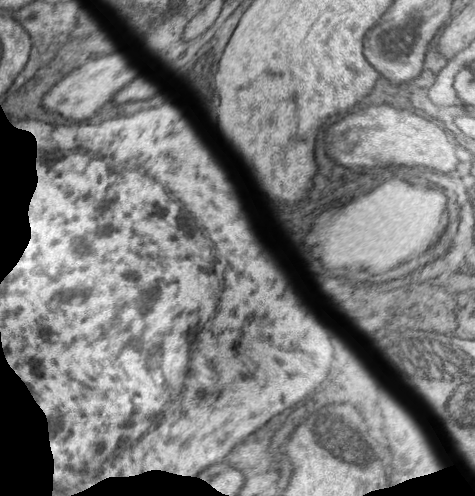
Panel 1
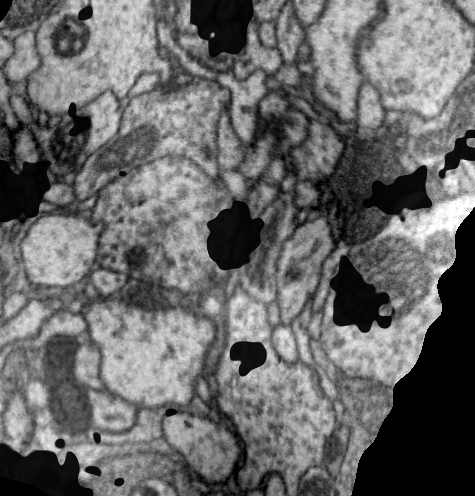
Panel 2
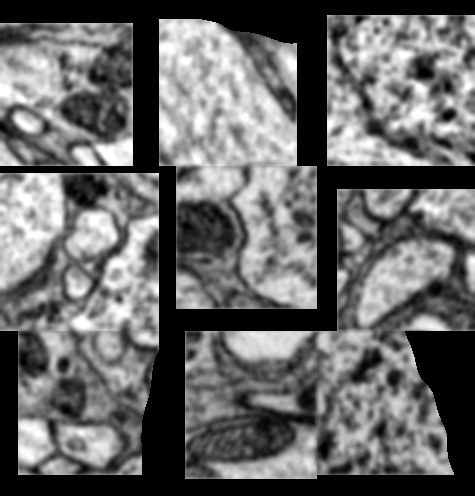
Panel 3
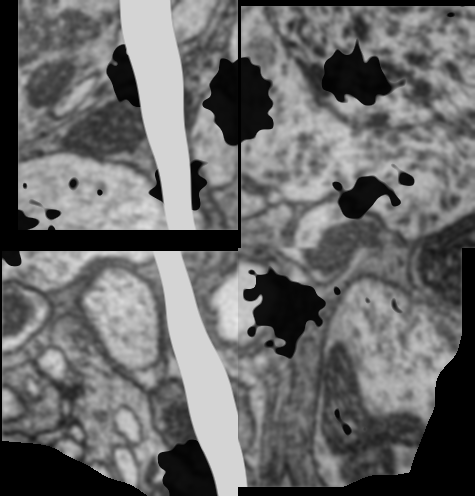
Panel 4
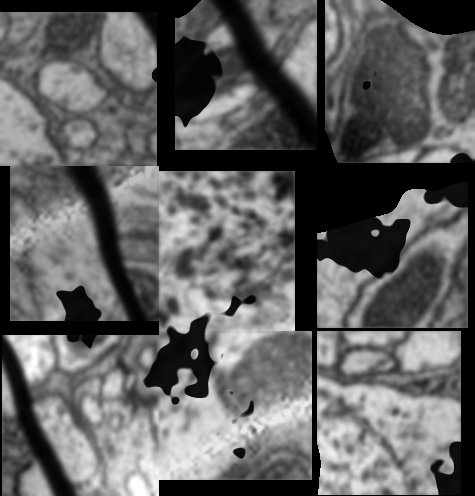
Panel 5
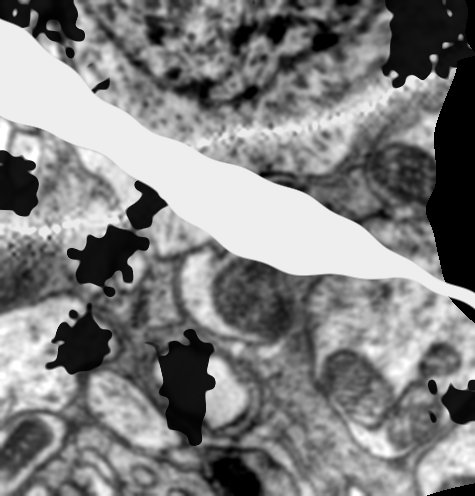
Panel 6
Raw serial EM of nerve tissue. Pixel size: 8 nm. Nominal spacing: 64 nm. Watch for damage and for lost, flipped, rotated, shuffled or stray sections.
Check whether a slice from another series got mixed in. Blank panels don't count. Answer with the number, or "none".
2

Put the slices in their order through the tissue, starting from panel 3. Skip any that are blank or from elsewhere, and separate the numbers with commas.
3, 1, 6, 4, 5

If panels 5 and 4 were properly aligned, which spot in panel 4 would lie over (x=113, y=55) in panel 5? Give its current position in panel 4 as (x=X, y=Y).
(x=118, y=189)

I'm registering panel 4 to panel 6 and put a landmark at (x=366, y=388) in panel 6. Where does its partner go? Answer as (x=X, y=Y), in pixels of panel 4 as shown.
(x=345, y=404)

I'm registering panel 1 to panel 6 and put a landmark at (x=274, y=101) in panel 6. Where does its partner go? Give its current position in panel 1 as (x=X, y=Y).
(x=228, y=317)

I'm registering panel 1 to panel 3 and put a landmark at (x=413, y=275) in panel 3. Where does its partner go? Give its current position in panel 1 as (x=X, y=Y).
(x=388, y=145)

